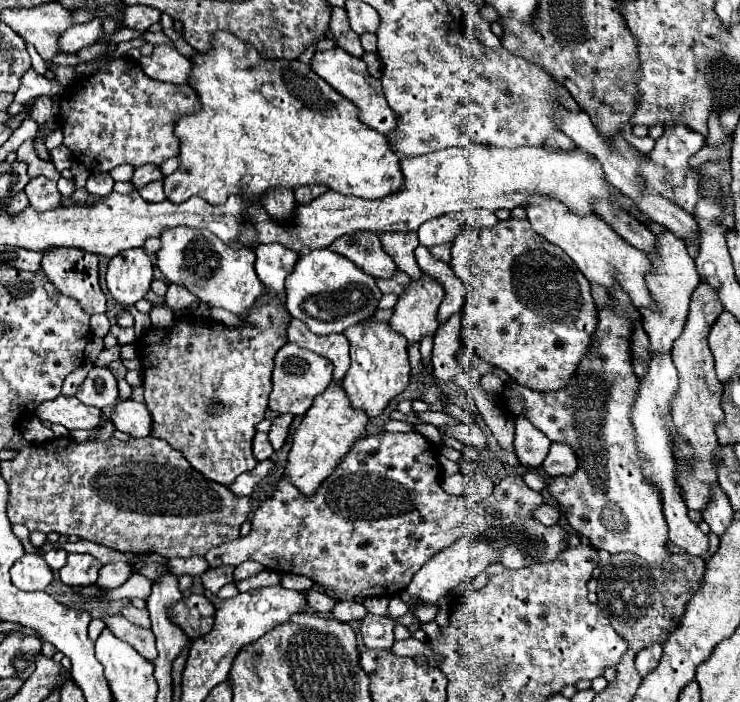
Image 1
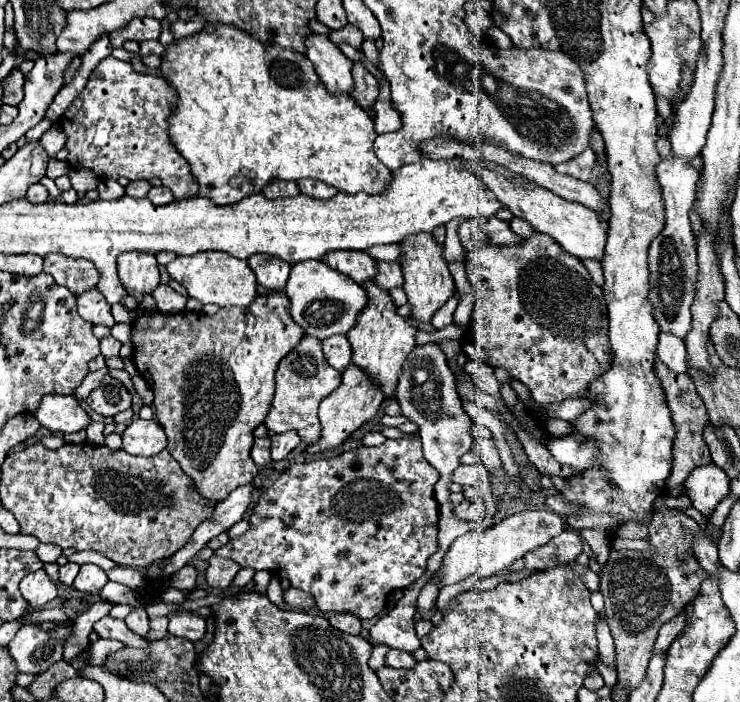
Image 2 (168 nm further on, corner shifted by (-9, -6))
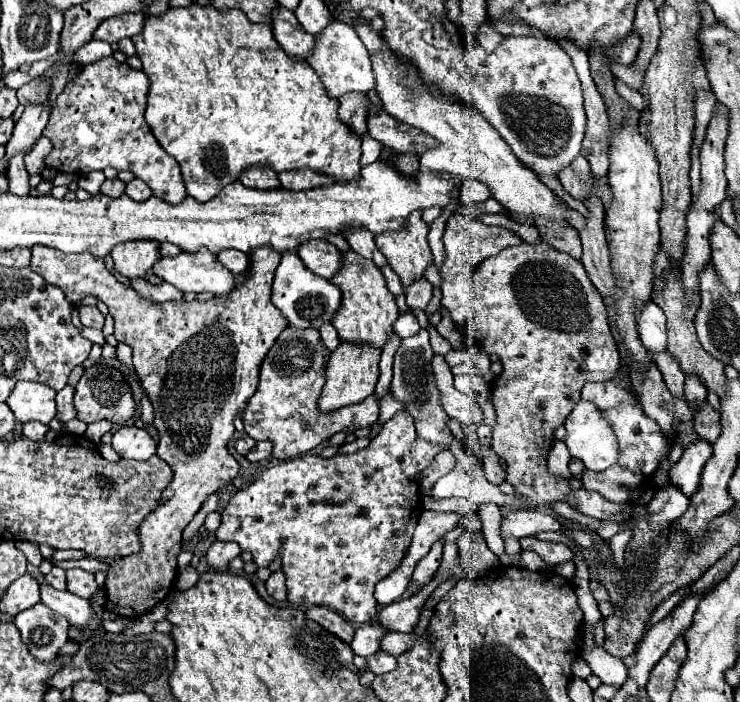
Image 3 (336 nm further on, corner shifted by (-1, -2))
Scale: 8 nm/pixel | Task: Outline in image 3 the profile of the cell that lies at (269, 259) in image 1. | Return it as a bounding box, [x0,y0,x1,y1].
[217,249,251,275]

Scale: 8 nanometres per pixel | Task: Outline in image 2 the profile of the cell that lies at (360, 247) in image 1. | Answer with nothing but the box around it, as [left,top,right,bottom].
[321,251,377,283]

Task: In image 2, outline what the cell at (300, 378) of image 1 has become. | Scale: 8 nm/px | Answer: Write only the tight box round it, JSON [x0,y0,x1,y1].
[263,335,341,445]

